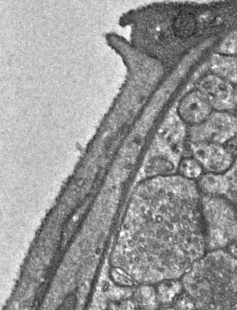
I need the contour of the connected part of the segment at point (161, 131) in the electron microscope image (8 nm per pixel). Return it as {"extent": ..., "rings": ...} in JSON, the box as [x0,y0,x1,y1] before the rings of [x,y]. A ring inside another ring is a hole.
{"extent":[126,82,196,202],"rings":[[[187,82],[183,87],[183,89],[178,93],[178,95],[174,99],[172,105],[165,113],[161,122],[153,131],[148,141],[148,144],[141,156],[138,166],[136,167],[136,170],[134,171],[131,180],[129,182],[128,189],[126,192],[126,193],[131,193],[129,202],[131,200],[134,191],[141,182],[156,176],[170,176],[170,175],[178,174],[179,164],[181,160],[185,156],[189,156],[188,155],[189,125],[187,125],[179,116],[178,108],[182,99],[188,93],[190,93],[195,89],[196,89],[196,85]]]}

